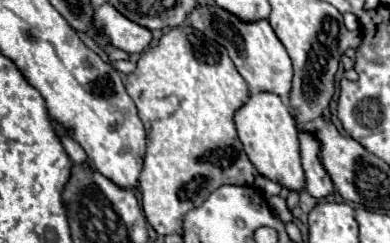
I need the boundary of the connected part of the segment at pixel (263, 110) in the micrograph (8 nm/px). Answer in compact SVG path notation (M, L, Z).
M258 93L258 95L250 95L250 99L246 101L246 105L240 107L240 111L234 117L236 121L236 129L238 129L238 137L244 145L244 151L248 155L248 159L252 161L252 165L256 167L256 171L290 189L300 193L304 189L304 169L300 165L300 145L298 145L298 129L296 129L296 121L292 119L288 107L282 103L282 99L278 99L278 95L270 95L270 93Z

